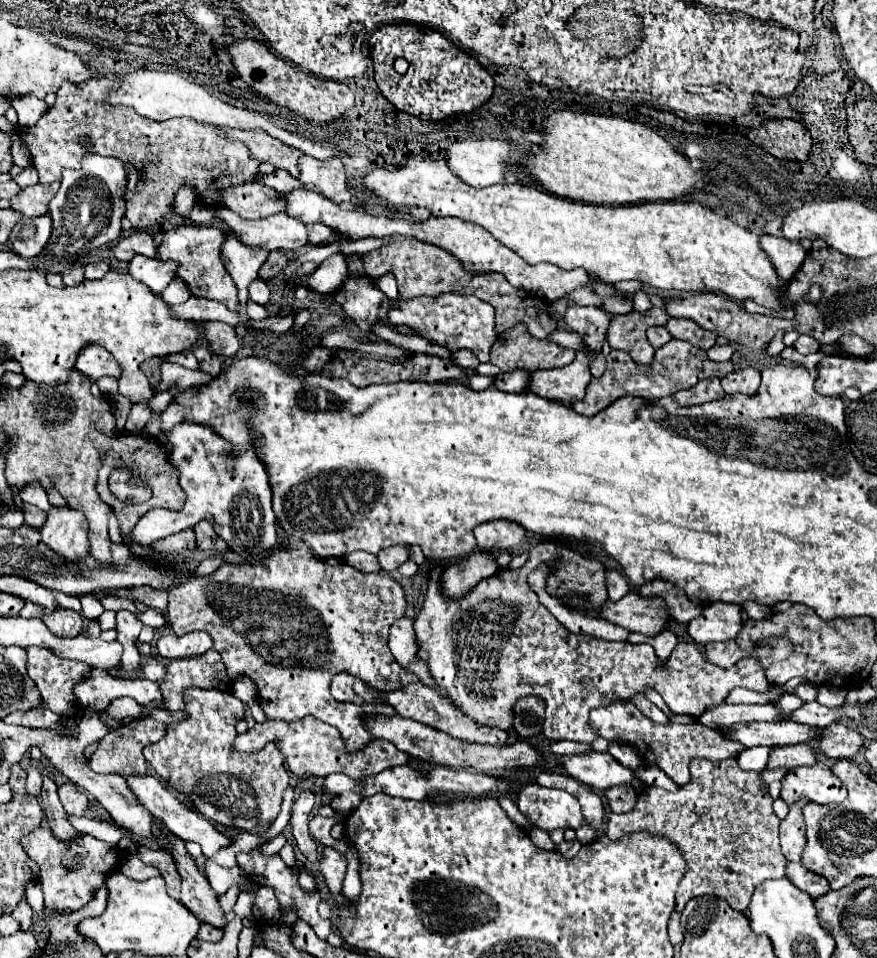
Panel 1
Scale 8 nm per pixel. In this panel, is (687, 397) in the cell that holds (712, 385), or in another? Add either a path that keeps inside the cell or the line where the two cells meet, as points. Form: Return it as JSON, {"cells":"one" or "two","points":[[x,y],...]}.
{"cells":"one","points":[[708,398]]}

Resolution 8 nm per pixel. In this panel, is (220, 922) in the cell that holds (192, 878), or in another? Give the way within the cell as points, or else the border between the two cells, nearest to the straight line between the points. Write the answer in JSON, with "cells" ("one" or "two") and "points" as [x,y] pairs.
{"cells":"one","points":[[206,897]]}

